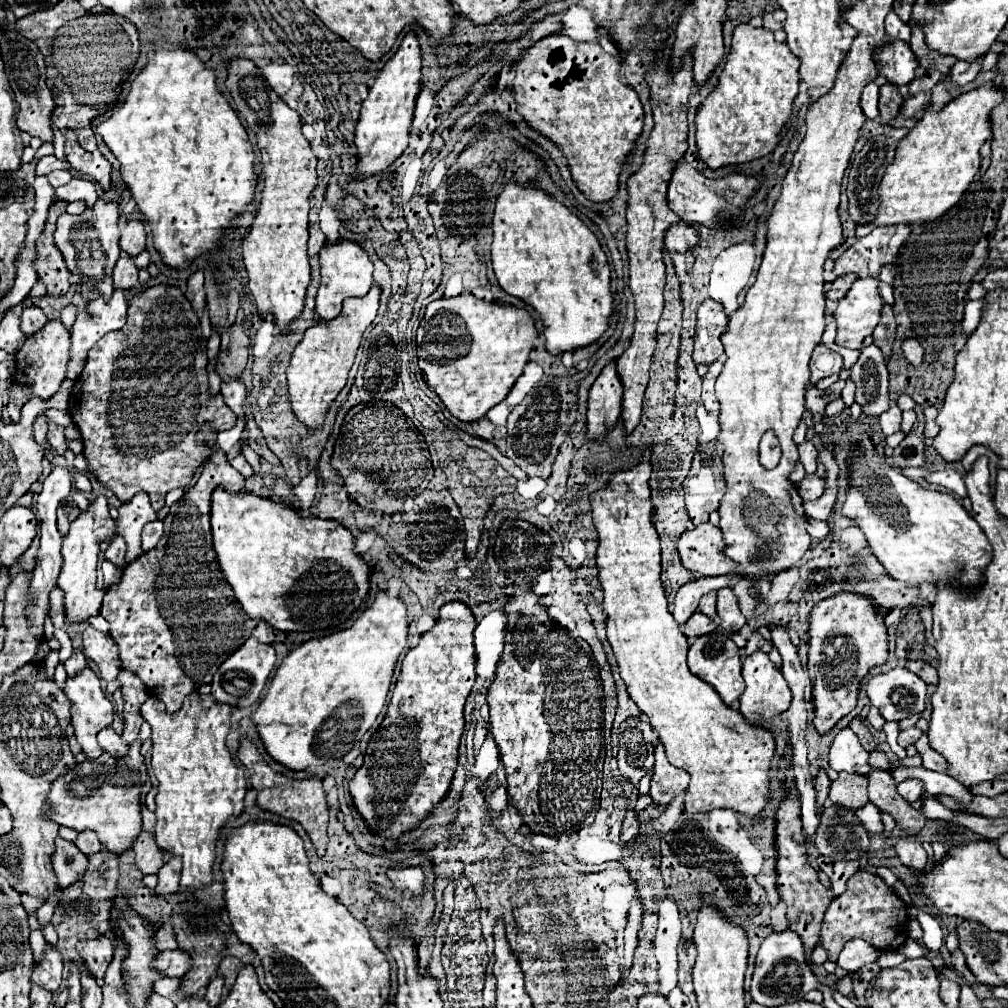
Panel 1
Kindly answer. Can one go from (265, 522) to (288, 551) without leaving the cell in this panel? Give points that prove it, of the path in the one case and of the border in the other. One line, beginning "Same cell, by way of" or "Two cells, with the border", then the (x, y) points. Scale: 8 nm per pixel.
Same cell, by way of (291, 545)

